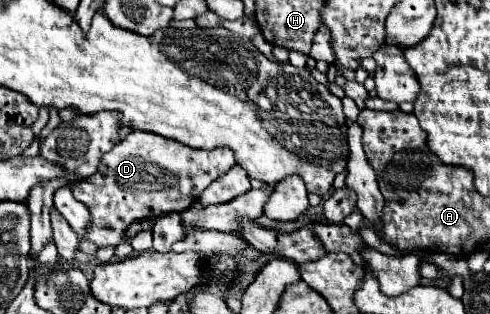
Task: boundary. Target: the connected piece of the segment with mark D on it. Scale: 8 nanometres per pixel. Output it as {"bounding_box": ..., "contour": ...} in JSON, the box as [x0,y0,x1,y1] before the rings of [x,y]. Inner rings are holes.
{"bounding_box":[71,131,235,247],"contour":[[[131,131],[101,159],[97,173],[71,187],[71,191],[75,199],[85,203],[91,211],[93,223],[87,239],[97,247],[119,245],[123,241],[123,231],[131,221],[155,219],[171,211],[185,211],[213,179],[227,173],[233,165],[235,159],[227,147],[193,149],[163,135]]]}

